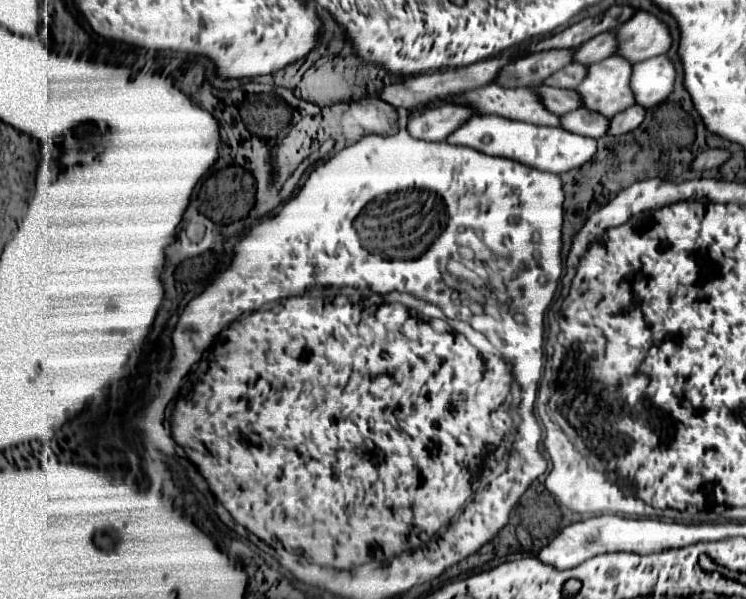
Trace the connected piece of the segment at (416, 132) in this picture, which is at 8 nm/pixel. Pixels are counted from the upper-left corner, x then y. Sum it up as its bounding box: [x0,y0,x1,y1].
[407,105,473,141]

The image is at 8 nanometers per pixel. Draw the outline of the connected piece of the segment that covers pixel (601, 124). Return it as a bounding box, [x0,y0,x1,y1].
[559,109,609,139]

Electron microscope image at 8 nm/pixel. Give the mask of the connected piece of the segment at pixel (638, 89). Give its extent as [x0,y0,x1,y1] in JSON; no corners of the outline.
[631,55,675,109]

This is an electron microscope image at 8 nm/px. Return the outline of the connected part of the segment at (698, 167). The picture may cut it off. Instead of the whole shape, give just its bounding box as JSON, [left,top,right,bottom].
[691,149,729,171]

